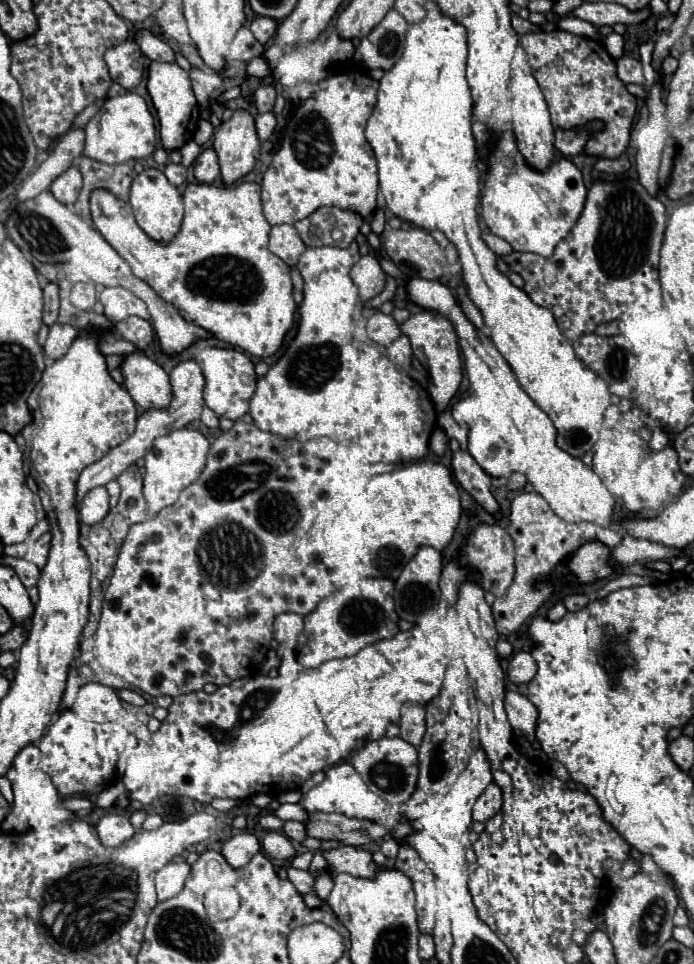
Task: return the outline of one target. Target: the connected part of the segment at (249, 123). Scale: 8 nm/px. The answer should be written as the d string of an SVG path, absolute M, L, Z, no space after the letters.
M236 111L232 119L222 123L214 133L212 149L218 155L224 185L232 185L250 173L260 157L260 139L252 115Z

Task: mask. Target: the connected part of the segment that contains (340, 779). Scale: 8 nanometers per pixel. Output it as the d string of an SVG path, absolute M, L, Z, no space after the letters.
M346 761L328 767L324 781L304 795L302 805L310 813L317 811L323 813L337 812L350 815L350 817L360 817L360 819L374 819L378 825L386 823L388 809L390 809L390 805L380 795L372 793L366 787L366 783L360 779L360 775L356 773L356 769L350 763L346 763Z

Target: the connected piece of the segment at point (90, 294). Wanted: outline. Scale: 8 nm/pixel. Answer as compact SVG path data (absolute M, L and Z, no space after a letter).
M76 283L72 287L72 293L70 293L70 301L76 309L82 309L82 311L90 311L96 301L98 301L98 293L94 289L92 283Z

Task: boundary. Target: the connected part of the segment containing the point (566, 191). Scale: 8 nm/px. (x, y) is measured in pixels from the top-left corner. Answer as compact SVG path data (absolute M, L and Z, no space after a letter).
M496 119L492 125L498 133L498 141L490 155L490 173L482 189L480 215L486 227L494 235L506 239L514 251L550 257L558 241L572 231L572 225L576 225L584 209L586 187L582 175L568 159L554 161L546 173L532 171L516 147L510 121Z

